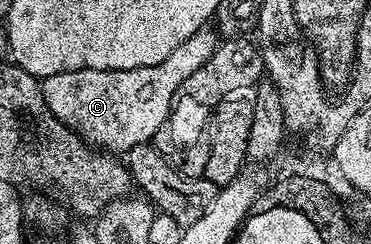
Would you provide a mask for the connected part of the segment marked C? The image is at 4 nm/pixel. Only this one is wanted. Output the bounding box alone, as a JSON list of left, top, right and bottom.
[42,26,220,154]

